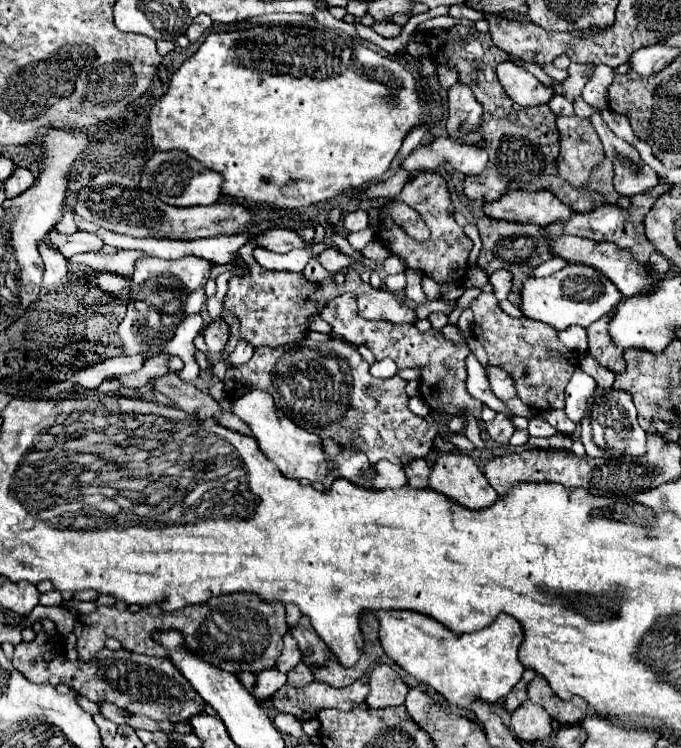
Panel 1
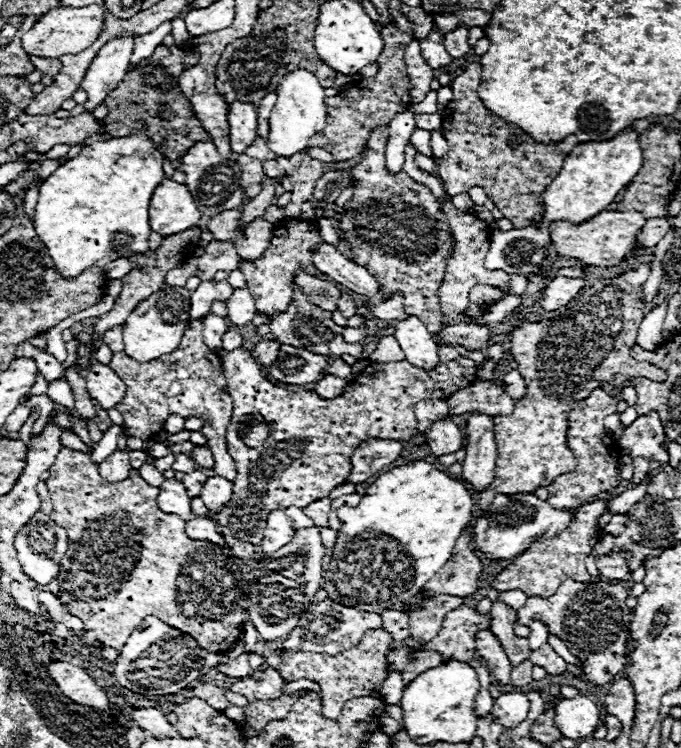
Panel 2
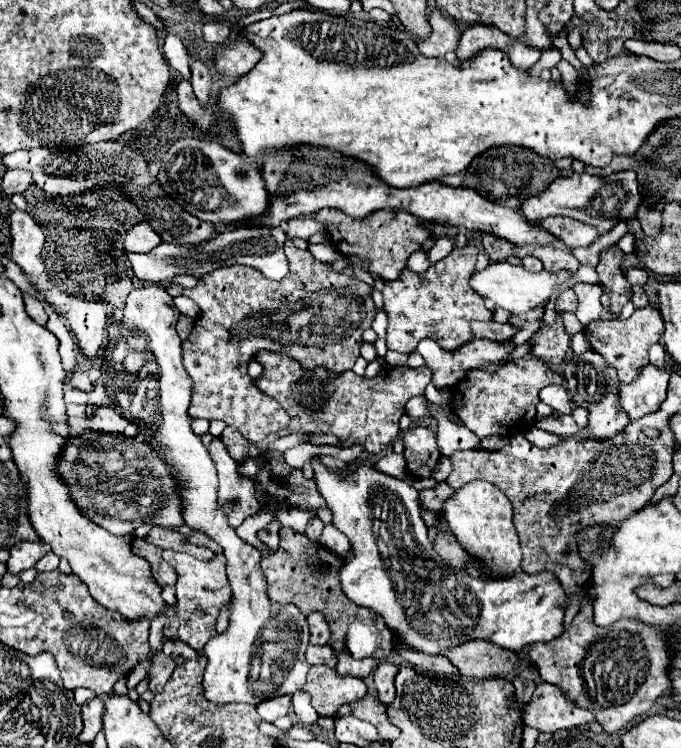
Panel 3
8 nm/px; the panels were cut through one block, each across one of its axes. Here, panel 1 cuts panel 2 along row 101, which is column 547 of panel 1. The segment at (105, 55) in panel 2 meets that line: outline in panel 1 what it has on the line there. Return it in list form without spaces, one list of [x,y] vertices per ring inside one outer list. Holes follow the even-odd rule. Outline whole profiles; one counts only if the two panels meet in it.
[[[502,62],[496,72],[506,94],[520,106],[548,104],[552,96],[556,96],[554,88],[540,84],[530,72],[520,70],[514,62]]]

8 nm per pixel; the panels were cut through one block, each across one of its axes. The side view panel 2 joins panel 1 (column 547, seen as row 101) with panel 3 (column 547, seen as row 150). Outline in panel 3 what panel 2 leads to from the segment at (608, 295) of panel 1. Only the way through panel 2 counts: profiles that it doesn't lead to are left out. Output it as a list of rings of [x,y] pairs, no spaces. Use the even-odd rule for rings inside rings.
[[[492,262],[484,270],[476,270],[470,278],[470,286],[480,298],[488,298],[496,306],[506,308],[512,314],[522,314],[522,312],[536,308],[542,302],[548,302],[552,288],[556,288],[564,282],[570,282],[570,274],[564,272],[564,270],[558,272],[558,274],[550,274],[546,270],[532,274],[532,272],[526,272],[522,266],[512,266],[508,262]]]

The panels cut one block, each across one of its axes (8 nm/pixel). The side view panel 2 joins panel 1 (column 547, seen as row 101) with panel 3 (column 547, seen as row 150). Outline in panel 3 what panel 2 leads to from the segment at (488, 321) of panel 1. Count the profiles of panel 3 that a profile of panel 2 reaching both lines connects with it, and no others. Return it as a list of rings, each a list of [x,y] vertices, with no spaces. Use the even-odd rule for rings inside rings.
[[[542,324],[542,328],[532,336],[532,344],[534,344],[532,346],[534,356],[538,356],[550,366],[560,366],[570,348],[570,336],[566,334],[562,324],[552,328],[546,328]]]

